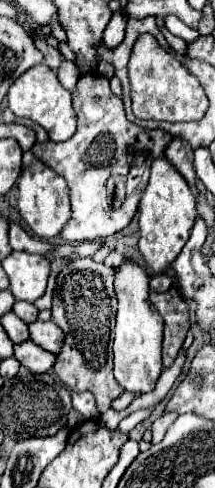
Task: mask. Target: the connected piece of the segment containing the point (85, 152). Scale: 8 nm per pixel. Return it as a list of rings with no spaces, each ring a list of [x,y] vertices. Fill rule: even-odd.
[[[87,73],[81,75],[77,81],[77,89],[73,93],[73,107],[77,111],[77,131],[75,135],[65,141],[65,143],[35,143],[31,151],[39,161],[49,165],[53,171],[65,177],[69,185],[69,197],[71,197],[71,219],[61,231],[61,239],[67,243],[81,243],[81,241],[93,241],[99,237],[109,237],[121,229],[125,229],[139,205],[141,199],[141,185],[135,187],[131,195],[125,195],[125,201],[115,209],[115,193],[107,187],[109,177],[113,175],[111,163],[117,163],[121,157],[127,155],[127,147],[135,141],[139,133],[145,133],[151,141],[151,153],[149,157],[155,159],[163,155],[167,141],[171,141],[171,135],[163,129],[143,129],[139,125],[133,125],[127,121],[121,97],[113,95],[109,89],[109,79],[99,75],[99,73]],[[97,131],[107,131],[101,133],[105,137],[99,137]]]

